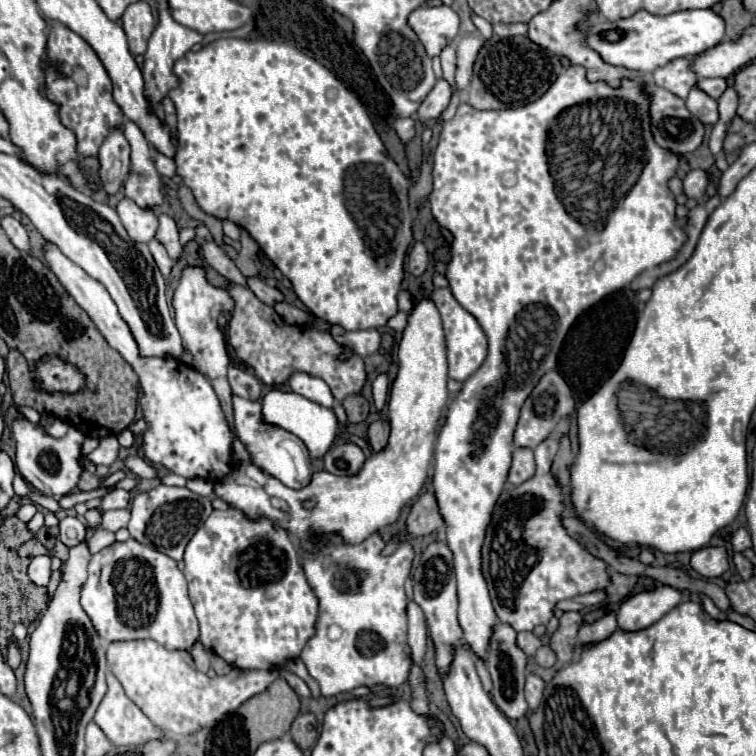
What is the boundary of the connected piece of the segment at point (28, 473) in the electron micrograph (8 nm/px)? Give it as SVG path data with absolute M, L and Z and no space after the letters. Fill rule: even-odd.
M18 419L12 425L14 431L14 441L16 441L16 467L20 475L34 485L40 493L50 495L50 497L62 497L68 495L72 489L76 489L76 483L80 479L82 467L78 465L78 455L80 447L84 441L84 435L76 431L76 427L70 427L68 435L62 439L54 439L42 431L40 425L34 425L26 419Z

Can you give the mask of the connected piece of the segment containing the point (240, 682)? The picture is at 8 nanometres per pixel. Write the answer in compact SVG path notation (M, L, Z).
M152 639L142 641L118 641L110 643L106 651L108 667L122 683L128 699L132 699L144 715L164 733L188 735L210 721L220 721L226 713L236 711L246 699L262 693L272 681L278 679L278 671L230 671L226 677L210 679L198 671L188 651L168 651Z

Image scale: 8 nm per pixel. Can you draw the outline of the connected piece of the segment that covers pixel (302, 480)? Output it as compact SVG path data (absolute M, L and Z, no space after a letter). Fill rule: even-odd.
M232 395L232 403L234 403L234 421L236 421L236 431L240 435L240 441L246 445L248 453L252 455L252 463L256 463L258 467L262 467L266 473L274 475L276 479L280 479L284 485L292 487L292 489L302 489L304 485L308 485L310 477L298 477L296 469L292 469L292 459L288 453L282 451L280 443L290 439L294 443L298 443L300 447L304 447L300 443L300 439L296 439L292 433L280 429L280 427L272 427L262 423L262 415L260 415L260 403L258 401L248 401L248 399L240 399L236 395ZM284 453L284 457L282 457Z

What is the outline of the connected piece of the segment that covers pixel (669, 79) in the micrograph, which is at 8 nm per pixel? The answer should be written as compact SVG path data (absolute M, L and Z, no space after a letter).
M680 57L680 59L674 59L672 63L666 63L664 67L658 67L654 73L654 83L658 87L664 87L668 91L672 91L674 95L686 99L688 91L696 85L698 77L692 73L690 69L690 61Z

